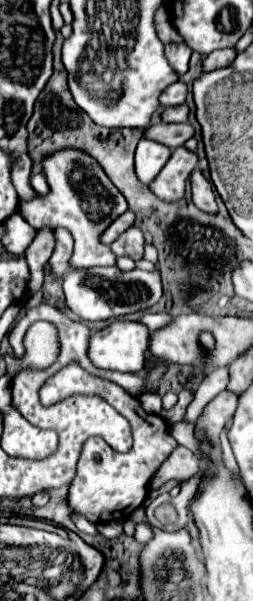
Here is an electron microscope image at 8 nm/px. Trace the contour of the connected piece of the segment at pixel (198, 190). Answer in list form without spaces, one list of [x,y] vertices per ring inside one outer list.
[[[193,170],[191,174],[191,190],[193,190],[193,204],[197,204],[199,210],[207,214],[217,214],[217,202],[211,184],[203,178],[201,170]]]

